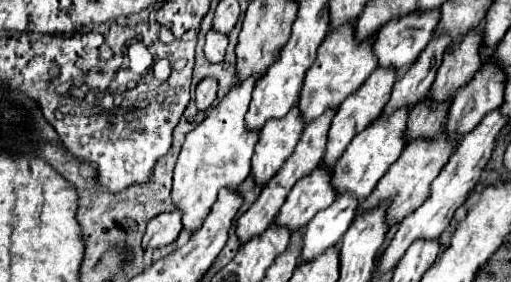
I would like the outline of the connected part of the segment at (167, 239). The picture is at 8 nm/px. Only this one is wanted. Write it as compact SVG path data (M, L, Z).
M179 211L157 215L155 219L151 219L147 223L147 231L143 235L143 249L153 251L153 249L159 249L159 247L173 243L177 239L181 227L183 225L181 225L181 213Z

